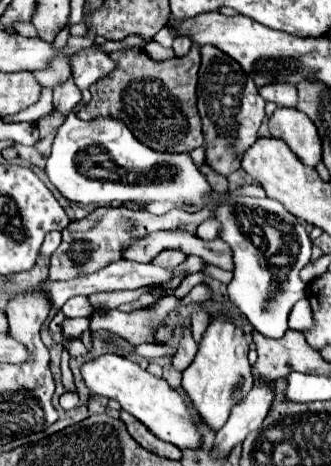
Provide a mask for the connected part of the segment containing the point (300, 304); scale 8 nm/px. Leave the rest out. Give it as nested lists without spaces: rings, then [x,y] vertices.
[[[301,299],[295,303],[293,307],[293,321],[289,321],[291,325],[295,325],[295,331],[311,331],[311,323],[313,321],[313,313],[311,313],[311,307],[309,307],[309,301],[307,299]]]

